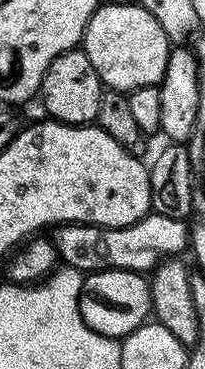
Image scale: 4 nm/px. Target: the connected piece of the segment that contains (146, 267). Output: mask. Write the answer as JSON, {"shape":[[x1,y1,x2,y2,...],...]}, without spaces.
{"shape":[[148,212,137,224,121,228,90,226,84,222,65,222,54,227,53,241,62,265,82,270,84,275,102,270,128,270,146,275,164,260,174,259,189,246,189,226,182,218]]}

